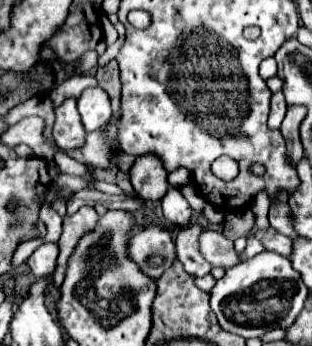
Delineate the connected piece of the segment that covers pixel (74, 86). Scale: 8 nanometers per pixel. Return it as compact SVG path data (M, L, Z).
M77 75L73 79L63 81L59 87L55 87L55 91L51 91L49 97L51 97L53 105L57 107L57 105L63 103L63 99L67 99L67 97L79 97L83 89L97 84L97 79L93 75Z

